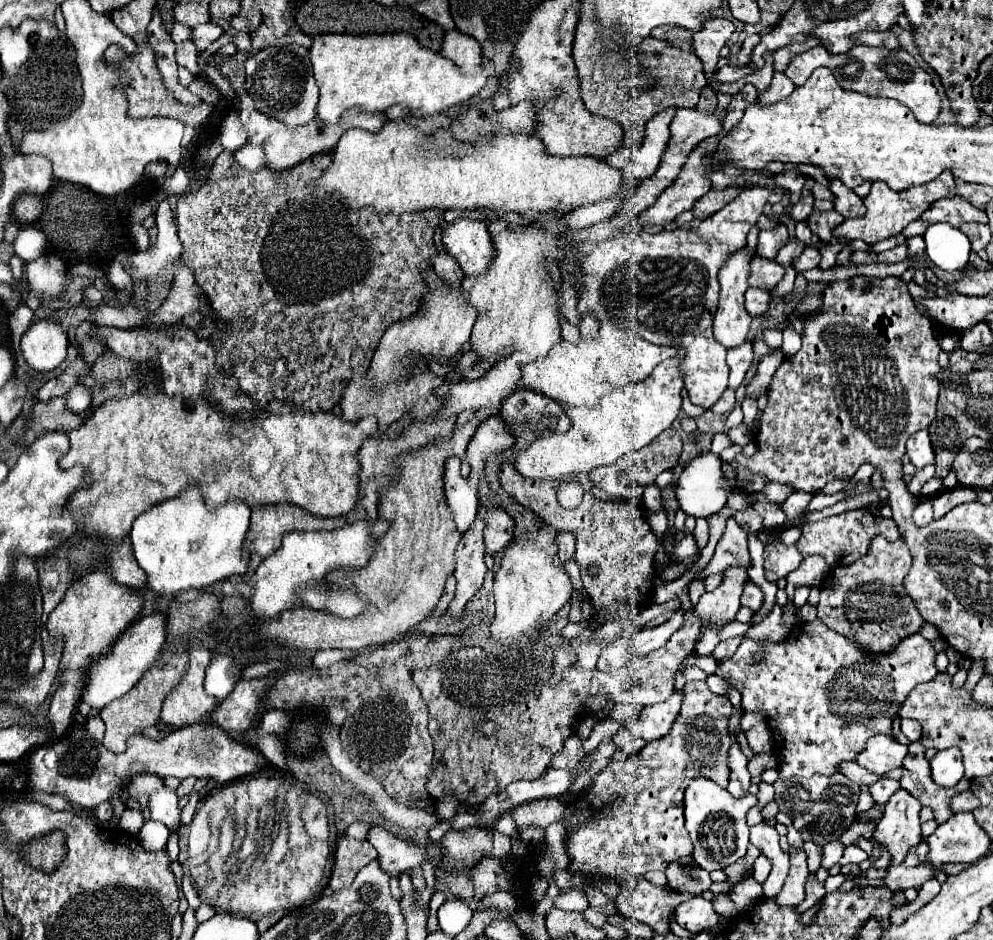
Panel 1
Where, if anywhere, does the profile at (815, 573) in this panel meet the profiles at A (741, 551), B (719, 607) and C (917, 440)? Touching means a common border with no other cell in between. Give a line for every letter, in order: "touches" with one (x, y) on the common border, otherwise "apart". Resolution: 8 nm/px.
A: apart
B: apart
C: apart

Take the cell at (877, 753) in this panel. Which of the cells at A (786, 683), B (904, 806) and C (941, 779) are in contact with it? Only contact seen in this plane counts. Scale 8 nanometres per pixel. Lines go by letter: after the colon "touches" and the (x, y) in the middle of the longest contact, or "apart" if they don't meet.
A: touches (868, 739)
B: apart
C: apart

